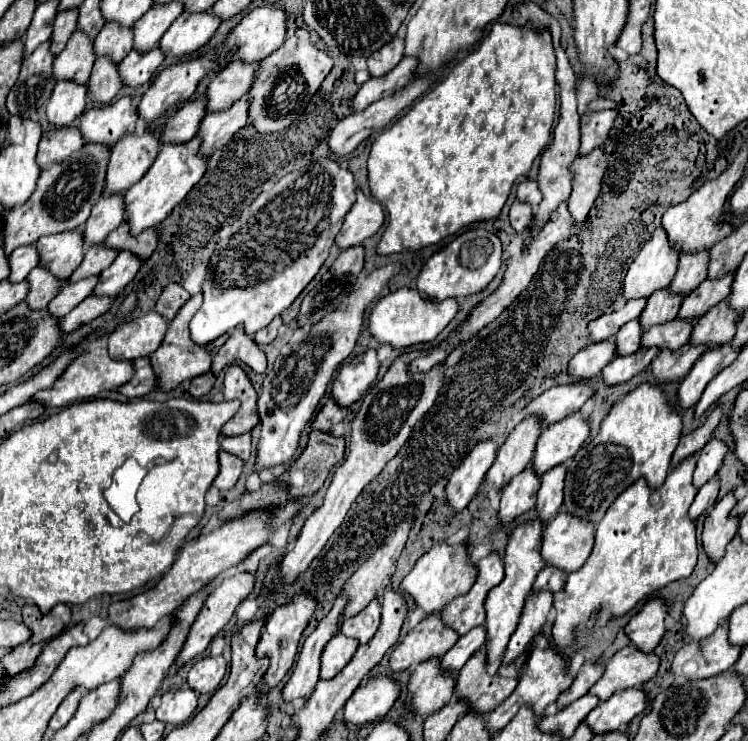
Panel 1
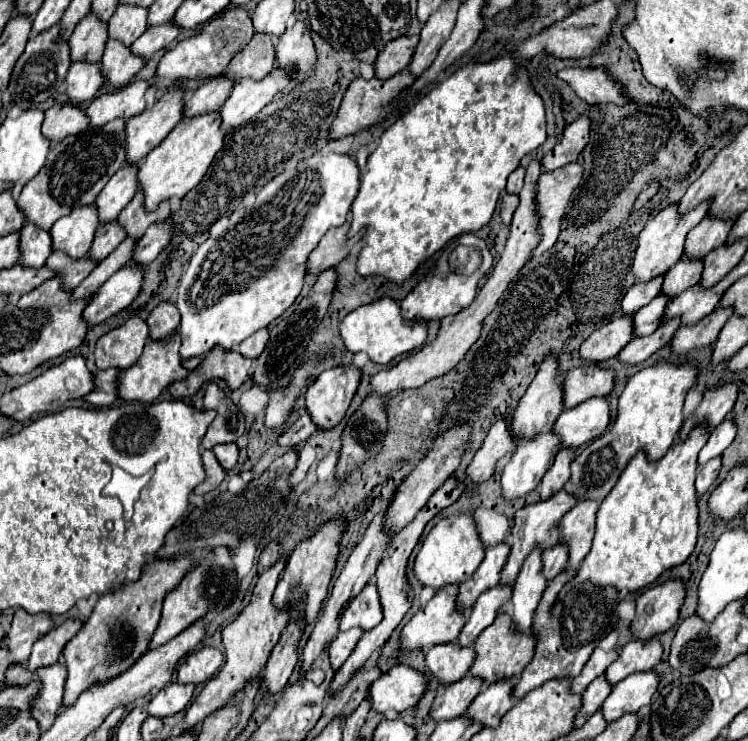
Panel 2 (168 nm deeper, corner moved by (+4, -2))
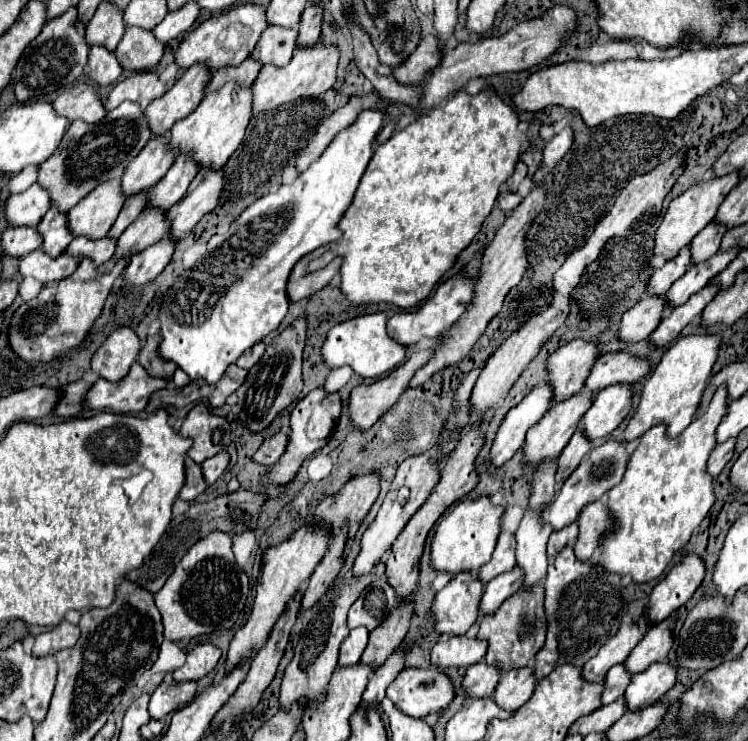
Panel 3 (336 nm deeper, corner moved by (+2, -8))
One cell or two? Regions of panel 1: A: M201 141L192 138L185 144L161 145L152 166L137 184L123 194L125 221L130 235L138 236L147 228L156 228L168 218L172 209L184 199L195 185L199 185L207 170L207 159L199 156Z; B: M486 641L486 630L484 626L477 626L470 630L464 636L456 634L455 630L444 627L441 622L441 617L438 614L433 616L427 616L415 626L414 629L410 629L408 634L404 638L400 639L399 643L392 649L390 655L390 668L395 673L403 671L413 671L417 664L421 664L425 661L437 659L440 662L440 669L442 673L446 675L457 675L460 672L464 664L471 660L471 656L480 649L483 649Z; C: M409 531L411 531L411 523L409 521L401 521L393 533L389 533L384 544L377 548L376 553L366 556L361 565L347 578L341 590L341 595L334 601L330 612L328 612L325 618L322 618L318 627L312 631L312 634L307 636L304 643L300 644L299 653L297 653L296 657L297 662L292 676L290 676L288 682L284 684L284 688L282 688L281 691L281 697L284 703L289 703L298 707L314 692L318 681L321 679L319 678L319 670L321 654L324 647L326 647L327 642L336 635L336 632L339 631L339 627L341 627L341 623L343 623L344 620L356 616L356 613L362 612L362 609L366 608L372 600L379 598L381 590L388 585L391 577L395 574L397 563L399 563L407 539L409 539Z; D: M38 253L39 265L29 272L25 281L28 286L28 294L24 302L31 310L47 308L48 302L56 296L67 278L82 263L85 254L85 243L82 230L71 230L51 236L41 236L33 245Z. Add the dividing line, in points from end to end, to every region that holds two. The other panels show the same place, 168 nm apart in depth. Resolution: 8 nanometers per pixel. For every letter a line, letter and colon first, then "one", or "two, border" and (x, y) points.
A: one
B: two, border (458, 637), (449, 649), (440, 661)
C: two, border (340, 595), (346, 599), (342, 613), (338, 617), (341, 622)
D: two, border (39, 265), (44, 266), (63, 284)

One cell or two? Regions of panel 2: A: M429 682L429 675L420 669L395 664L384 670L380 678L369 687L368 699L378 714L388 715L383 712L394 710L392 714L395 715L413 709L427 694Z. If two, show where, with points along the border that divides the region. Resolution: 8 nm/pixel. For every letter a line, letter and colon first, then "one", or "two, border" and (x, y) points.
A: one

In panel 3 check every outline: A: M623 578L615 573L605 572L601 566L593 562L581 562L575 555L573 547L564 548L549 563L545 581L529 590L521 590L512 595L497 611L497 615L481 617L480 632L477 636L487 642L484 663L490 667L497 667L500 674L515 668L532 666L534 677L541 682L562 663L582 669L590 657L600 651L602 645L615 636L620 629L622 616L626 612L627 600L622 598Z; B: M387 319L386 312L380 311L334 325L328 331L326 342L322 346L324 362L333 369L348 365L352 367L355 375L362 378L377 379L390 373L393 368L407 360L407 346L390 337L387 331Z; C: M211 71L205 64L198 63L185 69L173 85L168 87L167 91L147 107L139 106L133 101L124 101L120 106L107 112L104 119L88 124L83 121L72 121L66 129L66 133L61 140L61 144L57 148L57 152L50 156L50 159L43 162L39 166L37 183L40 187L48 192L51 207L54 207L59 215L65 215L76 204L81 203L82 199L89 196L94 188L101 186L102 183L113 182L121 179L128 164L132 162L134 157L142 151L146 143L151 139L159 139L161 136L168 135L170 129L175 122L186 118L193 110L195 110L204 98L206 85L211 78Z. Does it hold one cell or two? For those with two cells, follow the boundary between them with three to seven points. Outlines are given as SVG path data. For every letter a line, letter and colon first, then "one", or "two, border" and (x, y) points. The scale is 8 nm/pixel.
A: two, border (542, 584), (546, 632), (544, 642), (535, 654), (532, 665)
B: one
C: two, border (144, 107), (142, 116), (152, 137)

